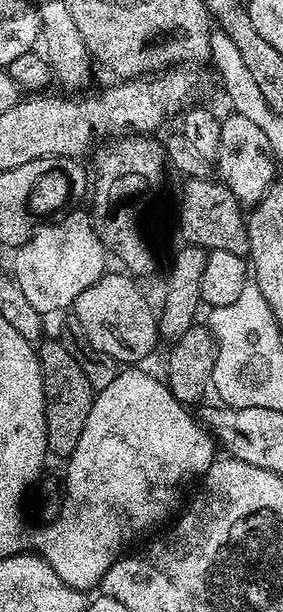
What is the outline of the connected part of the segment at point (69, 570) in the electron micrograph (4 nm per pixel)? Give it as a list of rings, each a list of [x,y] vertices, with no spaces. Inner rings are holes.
[[[129,366],[126,367],[124,370],[118,371],[117,377],[115,378],[115,382],[110,382],[107,386],[103,386],[99,389],[99,391],[93,397],[93,405],[91,406],[91,414],[87,418],[87,426],[83,426],[83,434],[79,438],[79,446],[75,446],[75,450],[73,451],[73,455],[68,457],[67,464],[69,464],[69,484],[67,480],[67,487],[64,489],[63,492],[63,499],[61,501],[61,513],[55,517],[54,520],[48,521],[44,526],[46,528],[41,528],[38,530],[37,533],[33,536],[33,548],[32,551],[36,553],[38,556],[42,556],[49,563],[51,566],[51,570],[55,570],[55,574],[59,574],[59,578],[63,578],[63,582],[67,582],[67,586],[71,586],[75,589],[76,592],[83,592],[86,594],[92,593],[92,588],[96,589],[98,585],[101,583],[101,579],[103,578],[103,574],[107,574],[107,570],[110,566],[114,564],[116,560],[121,559],[123,553],[126,551],[125,548],[128,544],[133,544],[136,542],[137,539],[140,538],[144,532],[149,532],[152,530],[156,524],[161,524],[164,522],[165,519],[168,518],[169,515],[172,514],[173,511],[176,510],[177,507],[180,509],[182,507],[181,504],[181,484],[189,484],[192,482],[193,479],[196,481],[198,478],[204,477],[205,471],[213,465],[215,459],[215,453],[213,453],[213,448],[215,449],[215,441],[213,438],[212,432],[209,431],[208,428],[205,427],[204,423],[200,419],[197,420],[195,417],[192,416],[190,409],[186,407],[184,404],[180,404],[175,398],[175,394],[171,394],[171,390],[169,389],[168,384],[165,383],[164,379],[158,378],[157,380],[155,377],[152,376],[149,372],[144,372],[144,367],[141,366]]]

